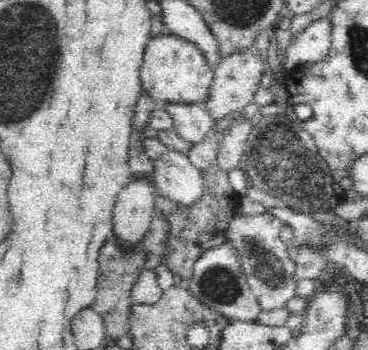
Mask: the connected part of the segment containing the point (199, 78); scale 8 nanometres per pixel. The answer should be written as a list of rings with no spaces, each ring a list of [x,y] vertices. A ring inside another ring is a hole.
[[[167,32],[155,36],[147,44],[140,78],[147,93],[158,105],[170,103],[201,104],[210,99],[215,70],[207,63],[201,50]]]

